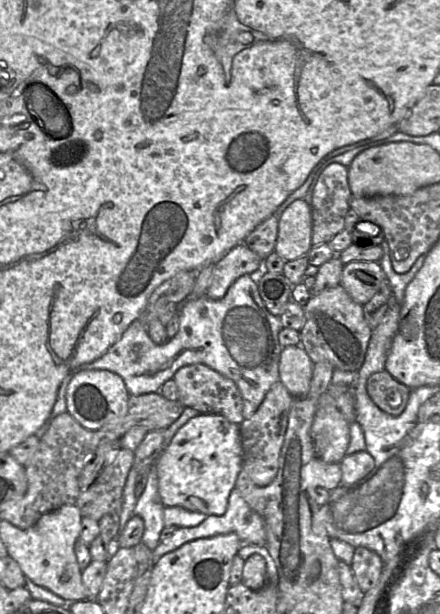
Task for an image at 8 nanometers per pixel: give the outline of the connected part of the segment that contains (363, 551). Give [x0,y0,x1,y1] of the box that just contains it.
[350,546,383,593]

